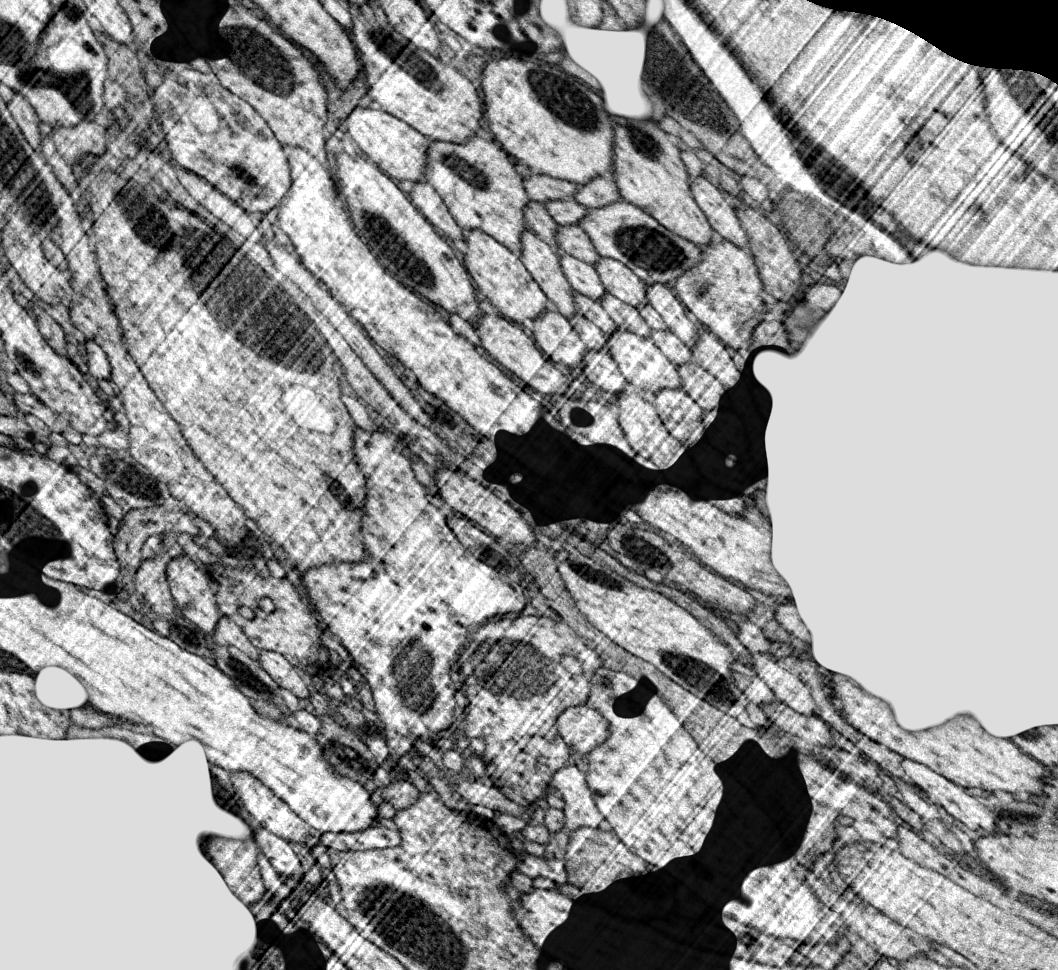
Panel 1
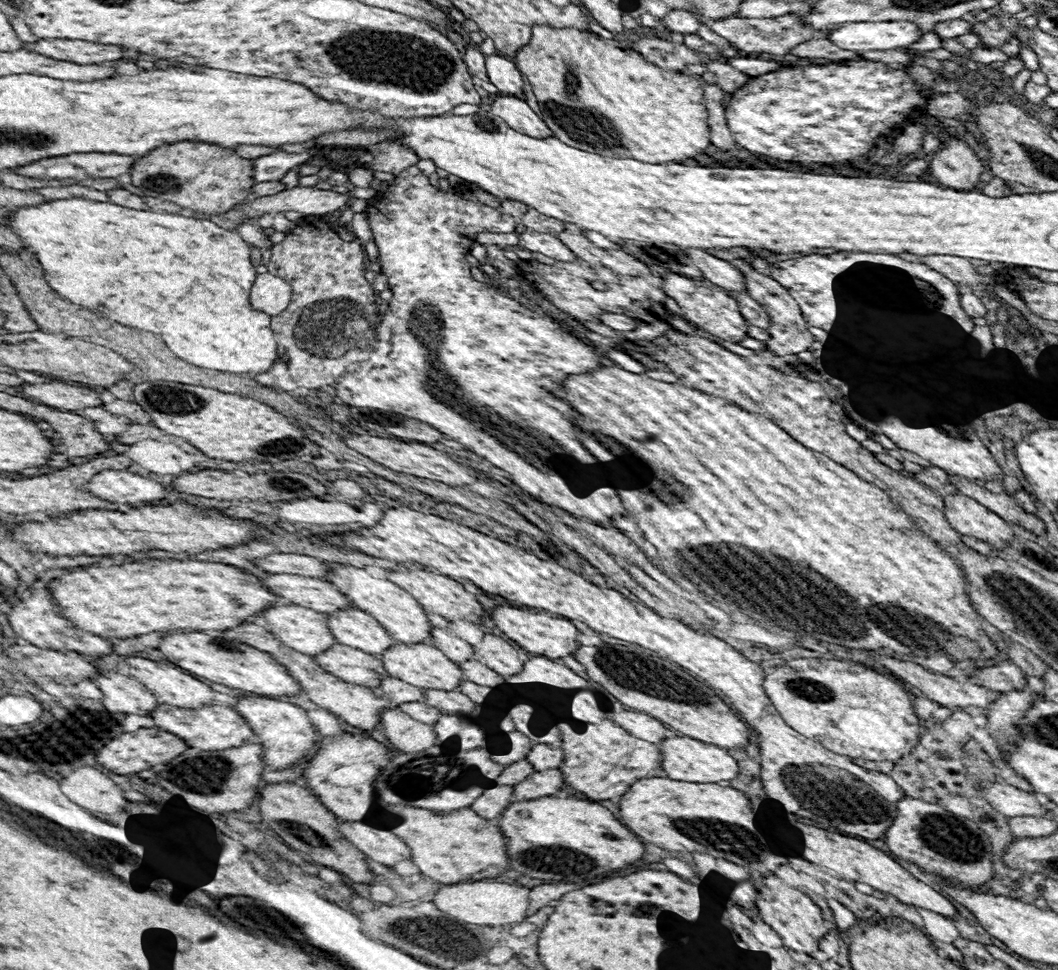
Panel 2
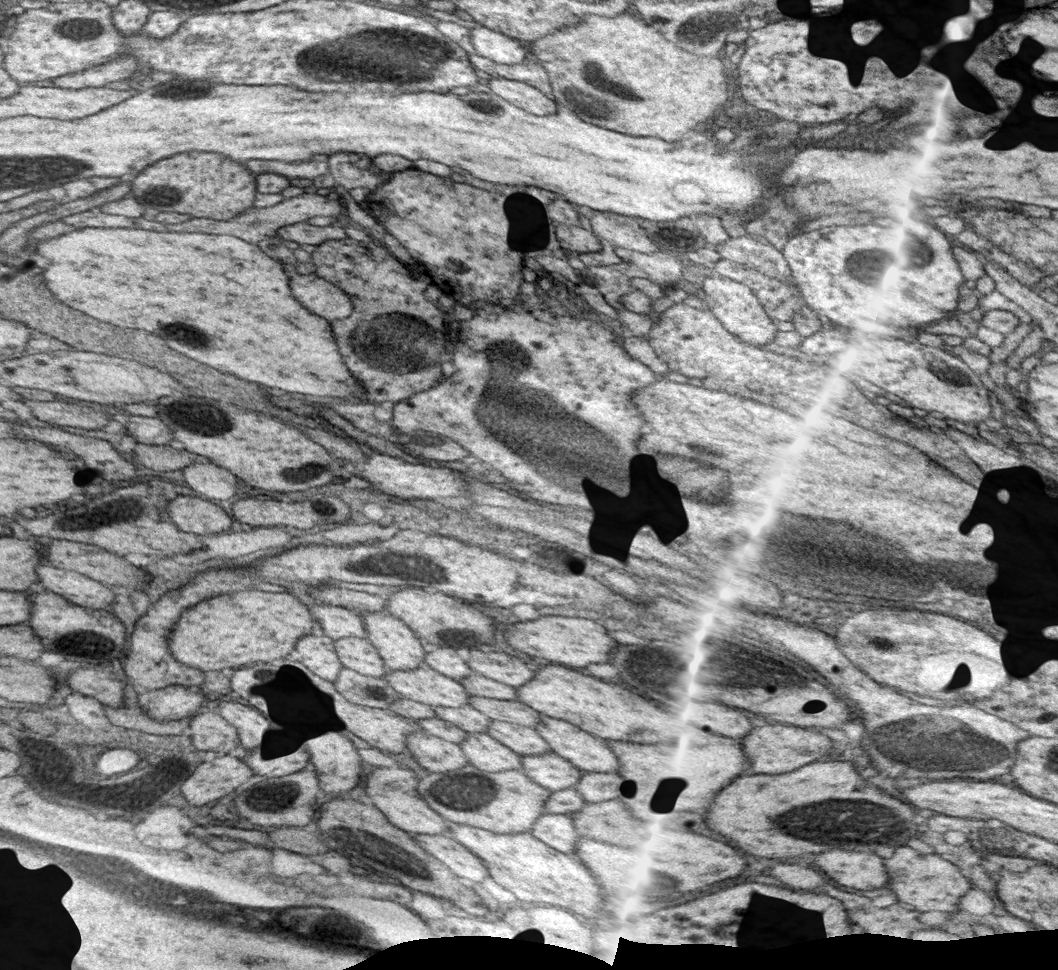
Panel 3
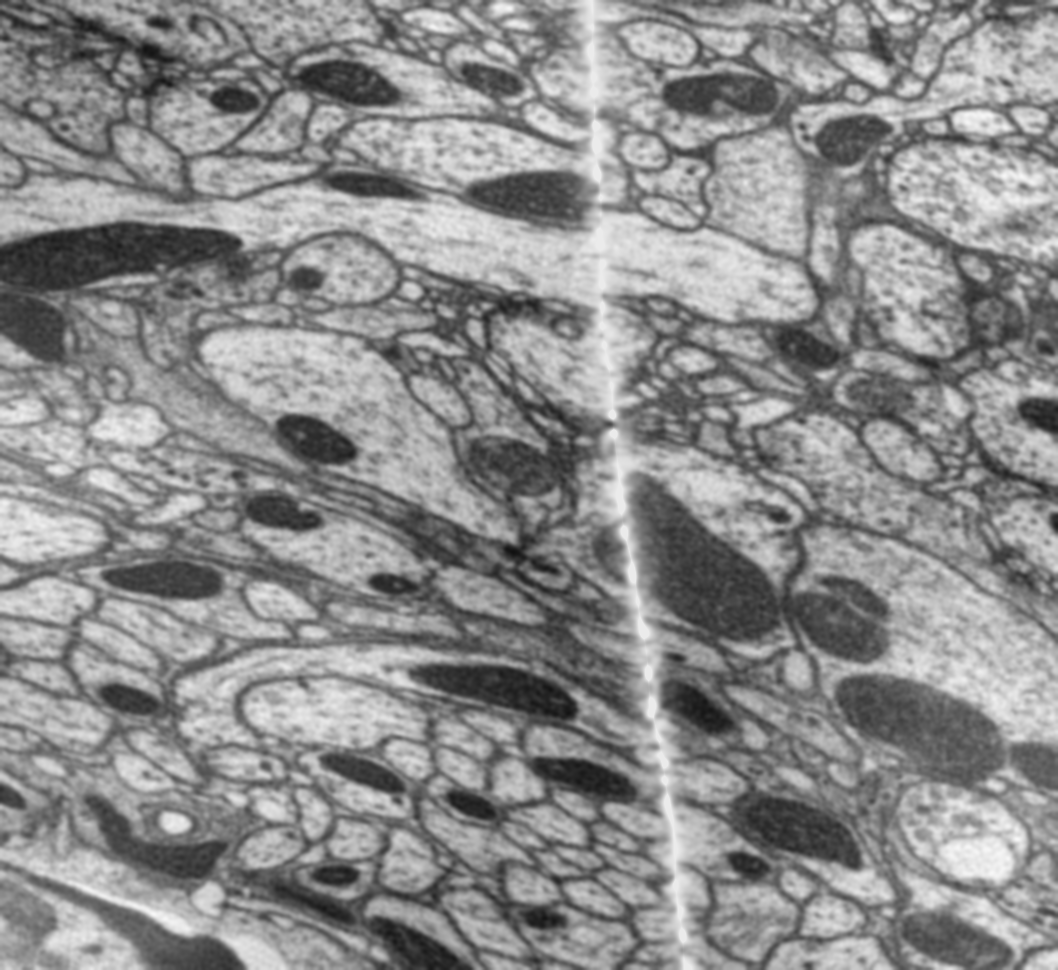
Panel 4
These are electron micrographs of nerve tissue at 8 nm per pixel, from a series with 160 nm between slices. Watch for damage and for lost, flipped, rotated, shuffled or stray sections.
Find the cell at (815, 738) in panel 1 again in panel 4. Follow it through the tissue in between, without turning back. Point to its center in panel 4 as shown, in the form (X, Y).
(105, 477)

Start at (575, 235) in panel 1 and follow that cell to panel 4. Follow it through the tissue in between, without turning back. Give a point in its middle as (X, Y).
(653, 925)

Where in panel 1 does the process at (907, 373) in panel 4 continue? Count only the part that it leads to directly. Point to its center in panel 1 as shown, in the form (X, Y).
(134, 528)

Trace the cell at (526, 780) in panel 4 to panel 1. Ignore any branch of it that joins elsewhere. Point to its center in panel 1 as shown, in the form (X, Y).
(637, 417)

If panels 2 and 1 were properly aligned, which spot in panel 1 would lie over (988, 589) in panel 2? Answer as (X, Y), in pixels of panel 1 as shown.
(54, 217)

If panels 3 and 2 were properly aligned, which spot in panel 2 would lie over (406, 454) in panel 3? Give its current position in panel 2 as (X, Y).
(359, 432)

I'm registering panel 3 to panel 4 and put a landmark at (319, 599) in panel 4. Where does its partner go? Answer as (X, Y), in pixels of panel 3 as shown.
(237, 506)

